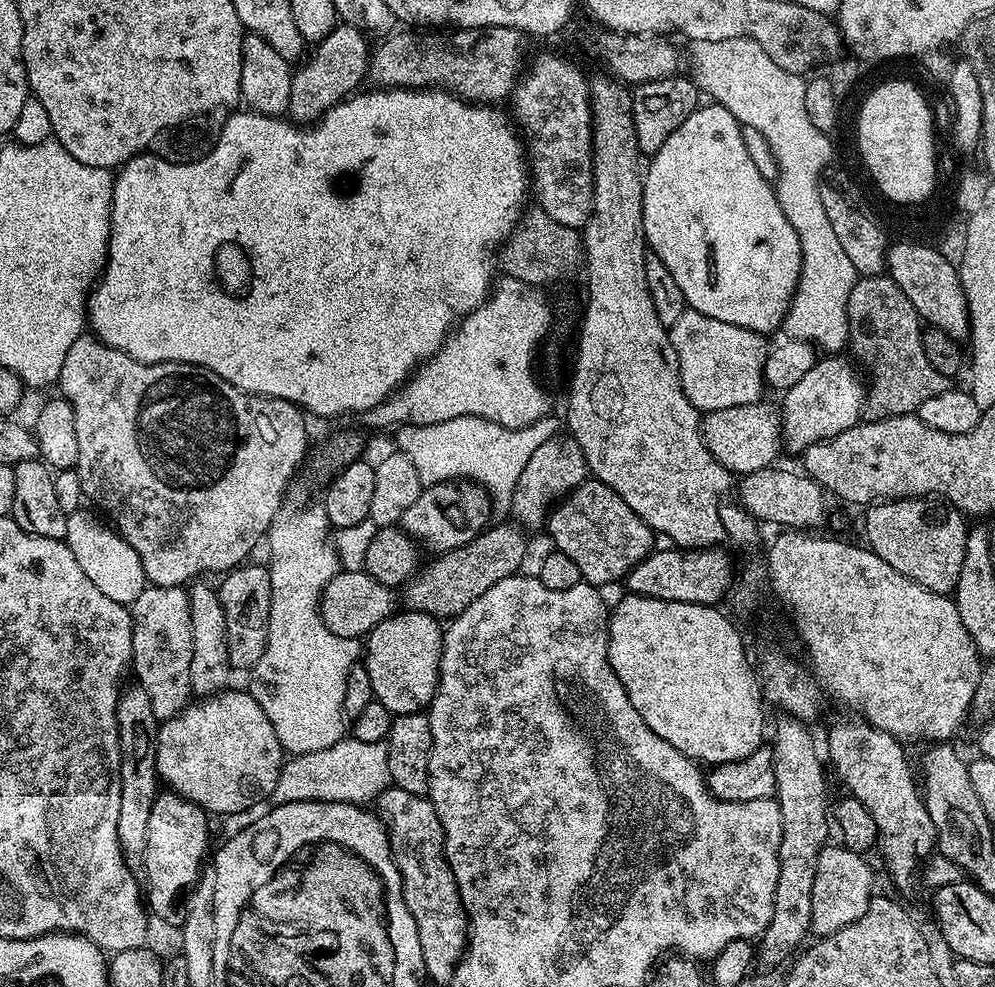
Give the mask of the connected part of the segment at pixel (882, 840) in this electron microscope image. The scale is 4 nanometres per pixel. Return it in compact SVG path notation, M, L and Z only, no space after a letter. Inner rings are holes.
M848 718L848 719L852 719L852 720L844 720L841 722L841 724L836 724L833 726L832 729L829 730L828 732L828 756L829 757L827 756L827 759L830 761L830 764L831 764L830 759L832 759L832 764L834 767L836 767L837 776L840 778L841 782L844 783L846 787L848 787L848 789L846 789L847 795L853 796L853 798L855 798L855 800L857 800L858 802L862 802L862 806L866 806L866 810L874 818L874 826L876 827L878 833L878 852L881 852L881 854L884 855L884 860L886 863L888 863L888 872L890 875L892 875L893 882L896 883L897 886L900 888L908 888L911 886L912 883L915 882L915 880L917 883L918 873L921 871L922 865L925 863L925 861L927 861L929 856L933 855L934 849L936 848L936 831L934 830L934 822L930 822L930 814L926 810L926 806L924 805L921 793L918 791L917 783L916 786L914 784L914 780L912 778L912 768L910 765L908 765L907 758L904 757L905 745L901 743L901 741L897 740L895 736L891 736L890 734L886 734L882 730L878 730L874 725L869 724L868 721L863 718Z

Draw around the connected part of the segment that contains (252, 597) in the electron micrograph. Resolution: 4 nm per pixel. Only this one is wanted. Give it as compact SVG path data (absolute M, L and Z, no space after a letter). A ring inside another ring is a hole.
M246 562L232 569L218 586L220 601L226 614L227 654L233 669L250 670L262 658L269 634L269 610L272 597L272 579L265 565Z

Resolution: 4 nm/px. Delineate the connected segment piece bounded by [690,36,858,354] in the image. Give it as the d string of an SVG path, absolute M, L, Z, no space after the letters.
M747 36L722 42L696 42L691 48L690 76L696 87L709 101L730 110L742 126L754 126L754 130L766 134L766 142L774 150L774 162L778 162L780 173L774 181L778 206L782 206L786 222L794 226L802 252L800 281L784 315L783 335L813 345L824 354L843 353L849 337L850 290L854 290L858 277L816 197L815 174L821 170L823 160L828 160L830 142L806 114L805 77L774 66L766 50Z

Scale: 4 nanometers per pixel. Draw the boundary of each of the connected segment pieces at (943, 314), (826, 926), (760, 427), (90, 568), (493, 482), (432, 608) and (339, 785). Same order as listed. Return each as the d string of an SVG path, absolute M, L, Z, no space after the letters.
M904 247L892 251L891 267L887 275L910 298L916 313L920 315L925 325L945 332L950 338L963 341L969 335L968 303L964 287L960 281L960 274L955 263L948 261L949 257L938 250L927 248Z
M825 846L818 854L818 874L814 874L814 894L810 898L810 914L812 915L811 935L823 938L850 926L850 922L858 922L862 914L866 914L868 903L874 898L872 892L872 868L865 857L858 852L851 852L843 846Z
M767 402L759 404L743 404L742 406L730 406L726 410L714 410L707 413L702 420L704 445L710 450L710 454L719 464L726 466L737 477L749 476L754 470L762 470L773 463L772 460L779 452L782 452L782 433L780 431L780 414L775 407L771 408Z
M81 510L67 513L64 540L74 554L74 558L78 558L78 566L82 566L86 578L90 578L90 582L94 582L94 586L98 586L98 590L102 590L106 598L130 606L146 587L142 558L138 558L134 546L123 540L115 528L105 523L95 511L92 512Z
M477 416L450 418L450 422L438 422L430 426L406 424L395 433L395 447L407 452L410 462L414 462L421 485L445 482L479 484L487 490L495 515L504 518L512 511L512 495L516 493L522 470L526 470L526 462L530 462L534 450L538 450L542 442L553 439L561 431L561 421L559 424L554 416L543 416L528 428L507 428Z
M498 522L476 536L470 543L443 551L436 560L428 563L402 585L402 604L414 612L430 613L437 618L454 618L469 604L500 582L515 575L526 556L527 533L514 522Z
M346 736L323 750L285 759L268 800L273 807L310 800L366 804L375 801L390 785L387 743L359 742Z

